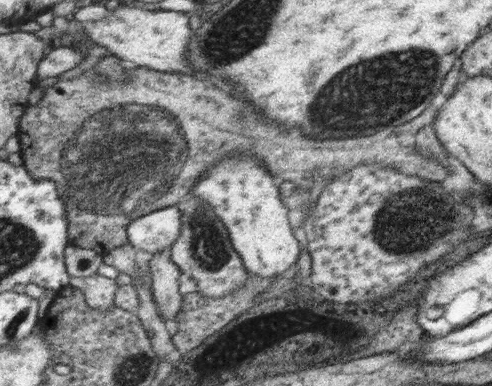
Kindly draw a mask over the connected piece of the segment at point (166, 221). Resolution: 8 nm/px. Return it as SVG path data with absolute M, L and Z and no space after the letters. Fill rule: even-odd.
M178 206L165 207L161 210L153 211L151 214L132 220L127 227L129 242L142 252L142 255L153 255L156 252L162 252L165 249L171 249L174 242L180 237L182 229L182 212Z

